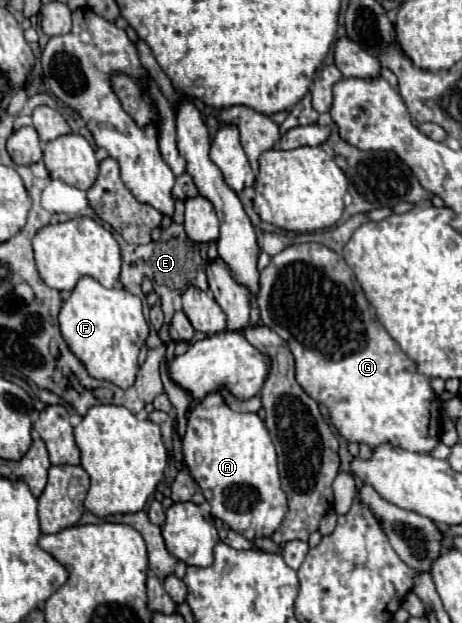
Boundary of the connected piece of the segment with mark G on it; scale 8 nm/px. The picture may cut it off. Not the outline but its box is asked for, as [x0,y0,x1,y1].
[257,243,441,453]

